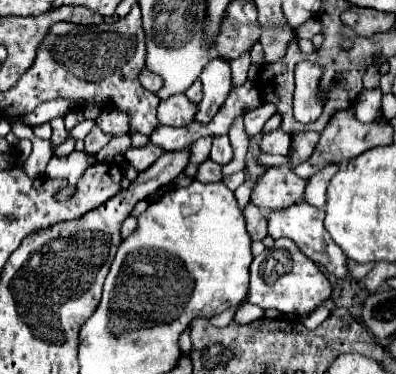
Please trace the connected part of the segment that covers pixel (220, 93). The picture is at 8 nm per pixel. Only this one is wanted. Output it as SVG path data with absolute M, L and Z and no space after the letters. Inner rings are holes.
M215 56L203 68L201 82L203 82L205 96L203 96L201 104L199 104L197 122L209 122L217 114L217 110L221 108L221 104L225 102L225 98L229 96L229 92L233 88L229 60L221 58L221 56Z

